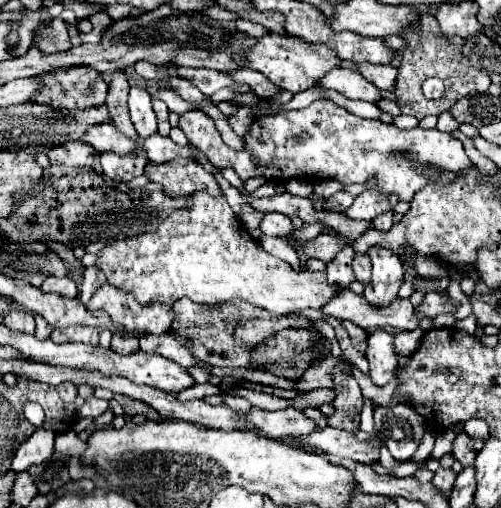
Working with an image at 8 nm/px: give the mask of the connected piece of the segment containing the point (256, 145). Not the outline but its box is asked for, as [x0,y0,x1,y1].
[180,99,474,201]

